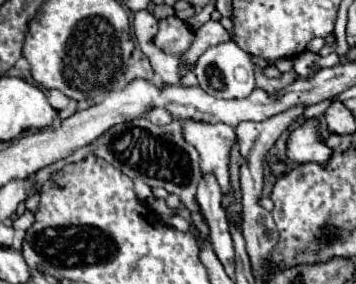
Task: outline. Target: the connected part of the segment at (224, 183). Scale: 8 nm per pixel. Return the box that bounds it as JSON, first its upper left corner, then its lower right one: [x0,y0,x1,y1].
[177,118,235,208]

